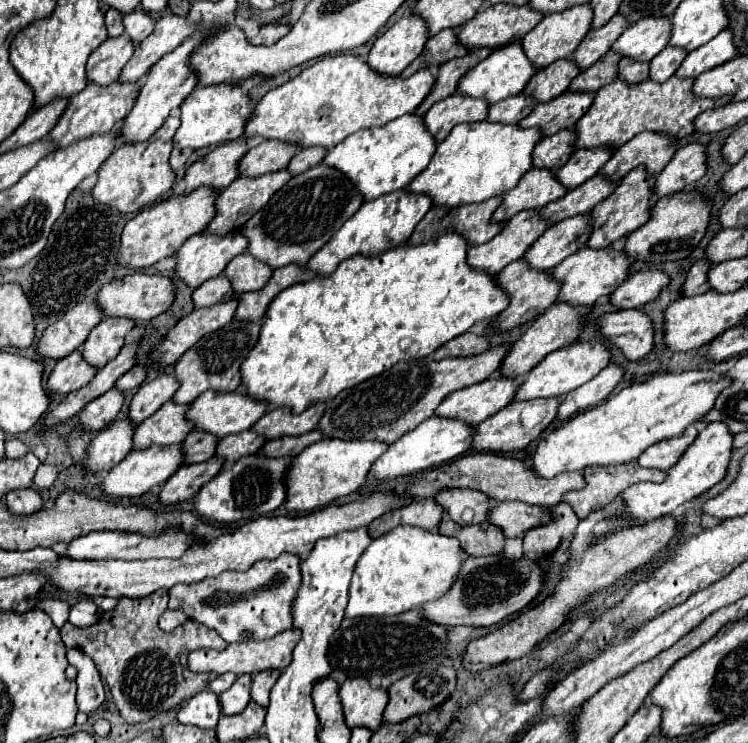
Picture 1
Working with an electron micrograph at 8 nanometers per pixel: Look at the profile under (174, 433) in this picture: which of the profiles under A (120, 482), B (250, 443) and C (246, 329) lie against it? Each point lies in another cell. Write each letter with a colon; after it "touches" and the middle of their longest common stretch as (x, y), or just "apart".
A: touches (155, 444)
B: apart
C: touches (179, 403)

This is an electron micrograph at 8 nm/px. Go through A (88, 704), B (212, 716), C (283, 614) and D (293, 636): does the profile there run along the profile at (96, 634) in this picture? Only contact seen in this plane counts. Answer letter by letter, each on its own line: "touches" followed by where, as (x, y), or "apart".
A: touches (91, 660)
B: touches (191, 697)
C: touches (169, 599)
D: touches (201, 648)

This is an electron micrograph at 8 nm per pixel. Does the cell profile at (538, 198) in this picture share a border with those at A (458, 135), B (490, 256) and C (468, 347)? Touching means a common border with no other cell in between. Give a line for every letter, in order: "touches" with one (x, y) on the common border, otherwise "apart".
A: touches (517, 183)
B: touches (519, 212)
C: apart

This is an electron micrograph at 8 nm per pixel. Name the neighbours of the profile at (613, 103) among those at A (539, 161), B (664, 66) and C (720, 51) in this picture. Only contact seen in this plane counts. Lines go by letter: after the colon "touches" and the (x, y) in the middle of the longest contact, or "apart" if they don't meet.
A: touches (574, 139)
B: touches (661, 82)
C: touches (684, 78)

